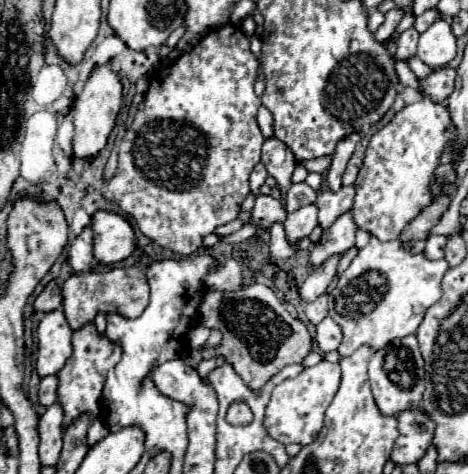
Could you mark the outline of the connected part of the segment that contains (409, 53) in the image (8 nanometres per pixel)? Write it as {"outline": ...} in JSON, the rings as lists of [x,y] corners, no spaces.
{"outline":[[[408,29],[400,35],[398,39],[398,51],[396,51],[396,59],[408,63],[412,57],[416,57],[416,45],[418,45],[418,31],[416,29]]]}

